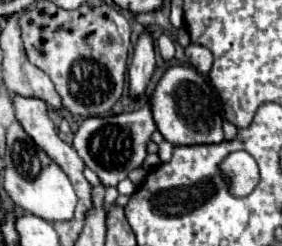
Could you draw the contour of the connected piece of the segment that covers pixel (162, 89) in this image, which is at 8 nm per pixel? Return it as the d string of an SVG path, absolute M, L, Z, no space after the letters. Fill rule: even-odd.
M170 67L154 89L152 113L158 131L172 145L202 145L202 143L220 143L224 139L222 131L222 101L212 87L212 83L202 77L194 67Z

